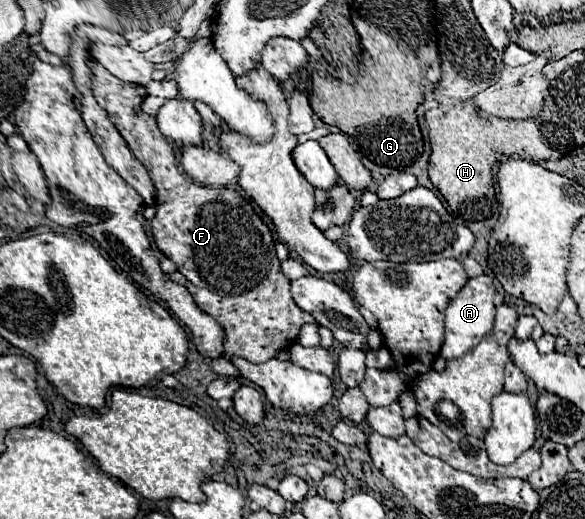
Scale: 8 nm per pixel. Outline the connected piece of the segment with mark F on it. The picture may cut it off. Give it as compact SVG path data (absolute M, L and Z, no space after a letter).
M87 56L87 64L93 76L93 94L101 108L107 110L111 122L121 132L121 136L131 146L133 154L147 168L153 184L155 184L155 208L157 214L151 220L151 232L157 248L177 264L177 270L187 278L187 290L191 292L195 304L211 314L225 328L225 358L241 356L253 364L267 362L277 352L287 350L297 342L299 328L303 324L315 322L311 314L301 310L289 292L289 278L281 272L281 262L275 254L275 242L271 230L259 218L249 200L245 200L239 192L229 188L209 188L193 182L185 174L179 172L179 164L175 160L171 144L159 132L153 116L141 110L141 102L147 96L143 86L123 82L107 72L95 58Z

